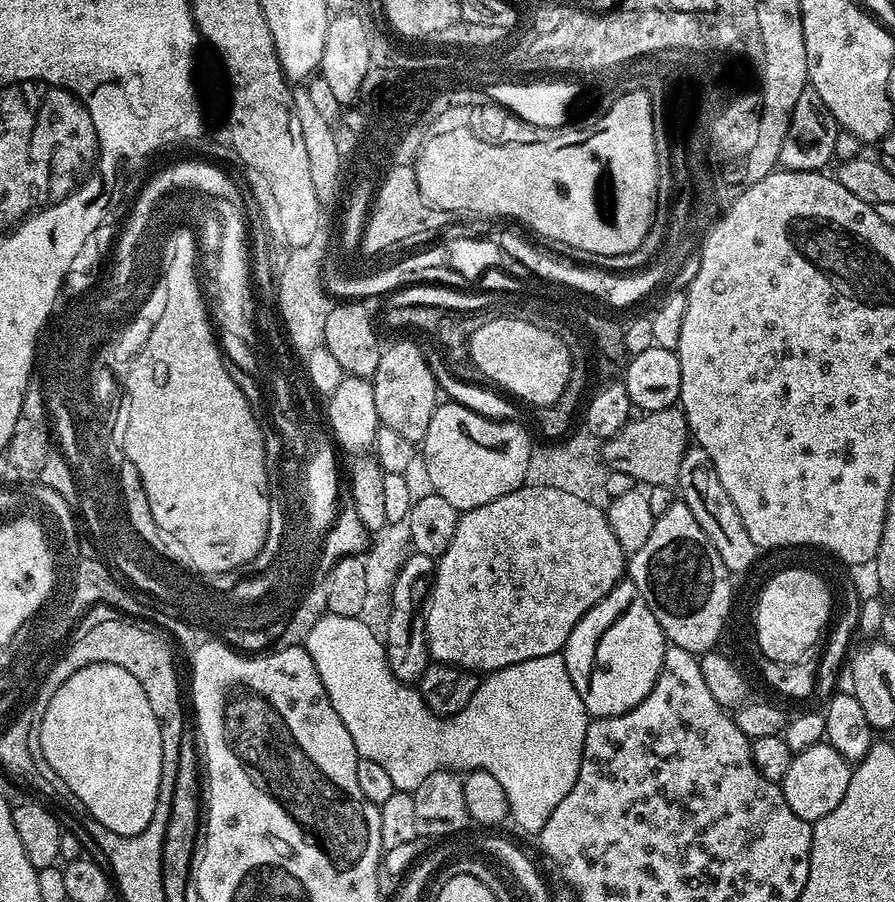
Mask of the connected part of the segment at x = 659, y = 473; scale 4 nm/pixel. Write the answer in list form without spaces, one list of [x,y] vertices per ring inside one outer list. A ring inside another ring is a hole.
[[[673,406],[657,412],[645,412],[629,419],[620,433],[603,441],[602,460],[608,466],[612,463],[611,467],[622,474],[630,474],[633,482],[639,482],[641,485],[672,486],[679,481],[682,460],[689,447],[688,419],[679,407]]]

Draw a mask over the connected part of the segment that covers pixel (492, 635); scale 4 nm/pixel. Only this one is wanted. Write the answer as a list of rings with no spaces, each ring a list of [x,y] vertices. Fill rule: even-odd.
[[[525,483],[515,488],[510,494],[494,502],[486,502],[486,506],[471,508],[470,511],[461,515],[458,530],[454,530],[454,542],[450,542],[450,546],[438,558],[436,578],[432,581],[432,591],[426,601],[426,611],[422,616],[428,642],[428,655],[433,661],[442,664],[454,664],[461,670],[475,670],[477,673],[487,674],[497,672],[498,669],[506,666],[514,666],[518,662],[526,662],[530,658],[557,654],[563,649],[578,621],[598,601],[606,598],[606,594],[610,594],[610,590],[614,590],[614,586],[625,579],[625,576],[626,553],[618,544],[618,538],[614,538],[614,530],[610,530],[608,513],[603,507],[599,508],[592,500],[583,500],[574,494],[566,494],[566,490]]]

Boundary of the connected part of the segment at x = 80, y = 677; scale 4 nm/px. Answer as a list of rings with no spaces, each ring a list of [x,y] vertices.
[[[87,664],[58,686],[41,712],[44,713],[40,716],[40,724],[38,720],[38,752],[46,758],[65,788],[73,792],[78,802],[82,802],[82,806],[86,806],[88,813],[102,822],[106,830],[114,830],[114,834],[123,836],[136,836],[144,830],[150,818],[154,818],[158,786],[162,782],[164,751],[160,723],[154,718],[154,710],[150,710],[142,682],[138,682],[130,670],[122,670],[117,664]]]

